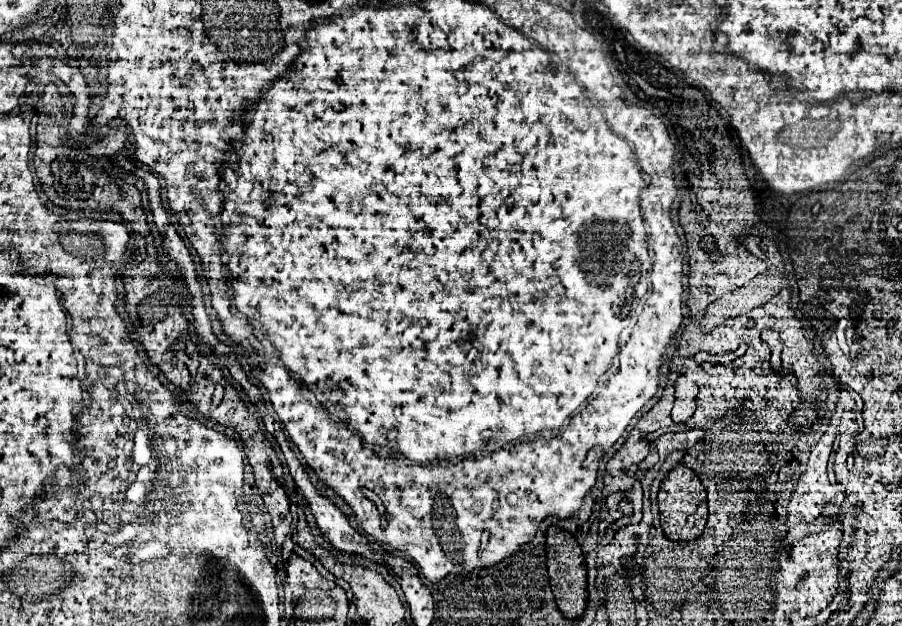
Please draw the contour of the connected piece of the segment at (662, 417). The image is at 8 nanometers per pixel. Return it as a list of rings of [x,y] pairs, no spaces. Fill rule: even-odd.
[[[671,372],[671,378],[669,379],[667,386],[665,386],[666,394],[662,396],[662,398],[654,405],[654,407],[645,413],[639,420],[635,427],[640,431],[640,441],[644,440],[643,435],[647,435],[649,433],[655,432],[658,429],[661,429],[666,426],[672,425],[674,422],[672,421],[670,415],[671,410],[674,403],[674,381],[675,375],[677,378],[678,373]],[[669,392],[673,392],[673,395]]]

